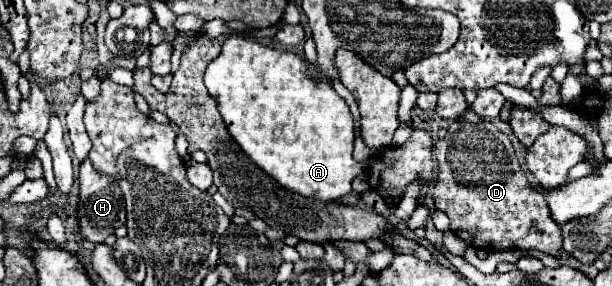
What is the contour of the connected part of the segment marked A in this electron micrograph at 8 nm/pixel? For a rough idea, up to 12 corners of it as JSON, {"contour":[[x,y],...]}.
{"contour":[[232,35],[204,83],[282,189],[352,191],[354,121],[302,57]]}

